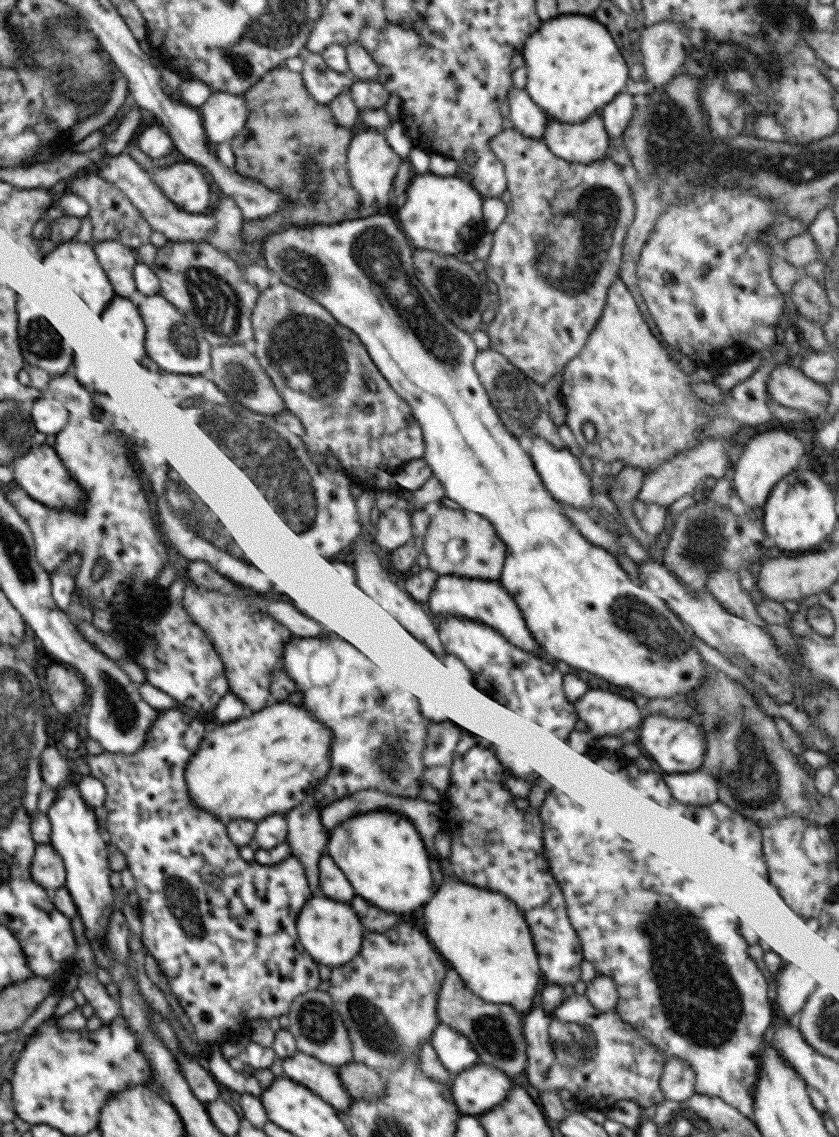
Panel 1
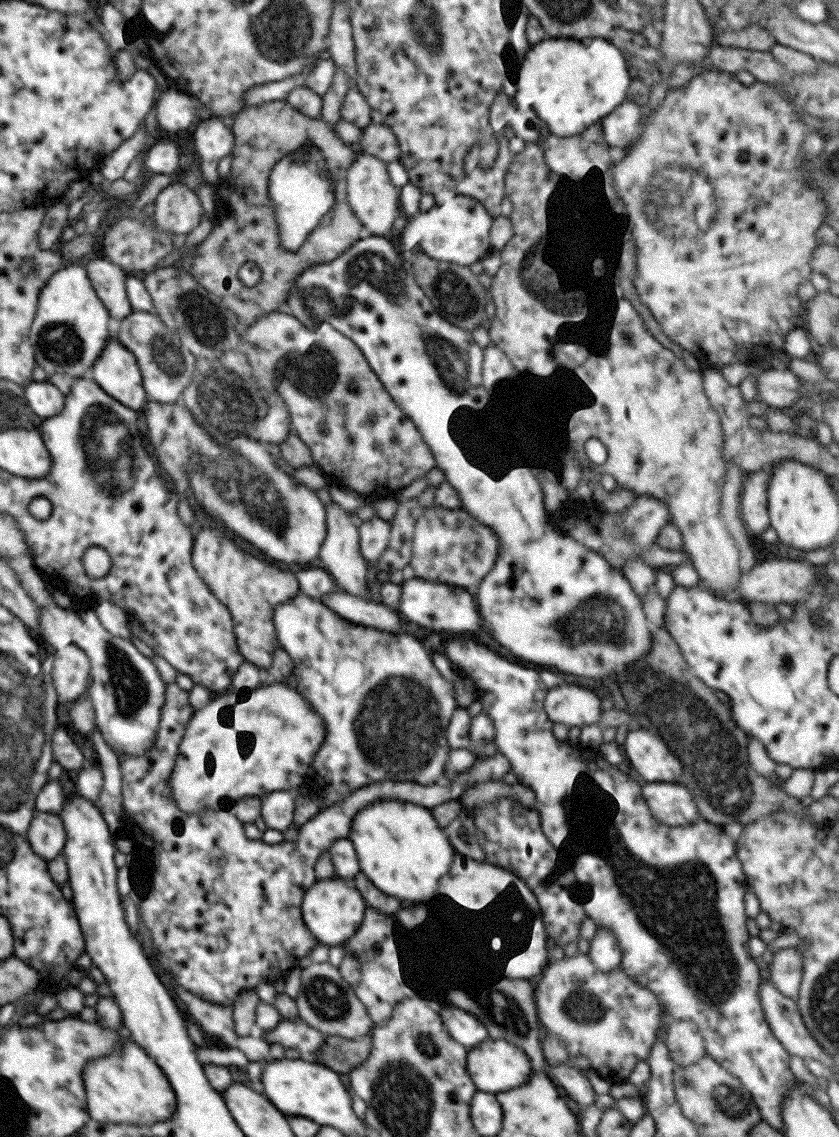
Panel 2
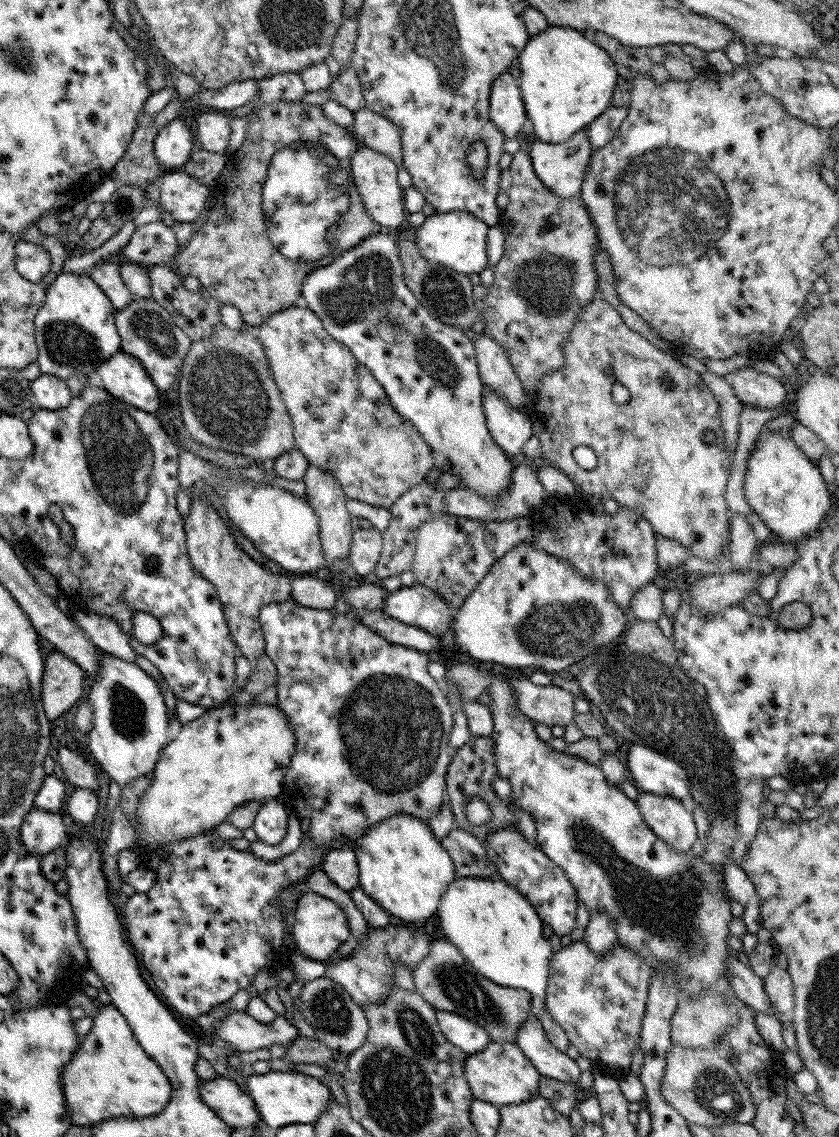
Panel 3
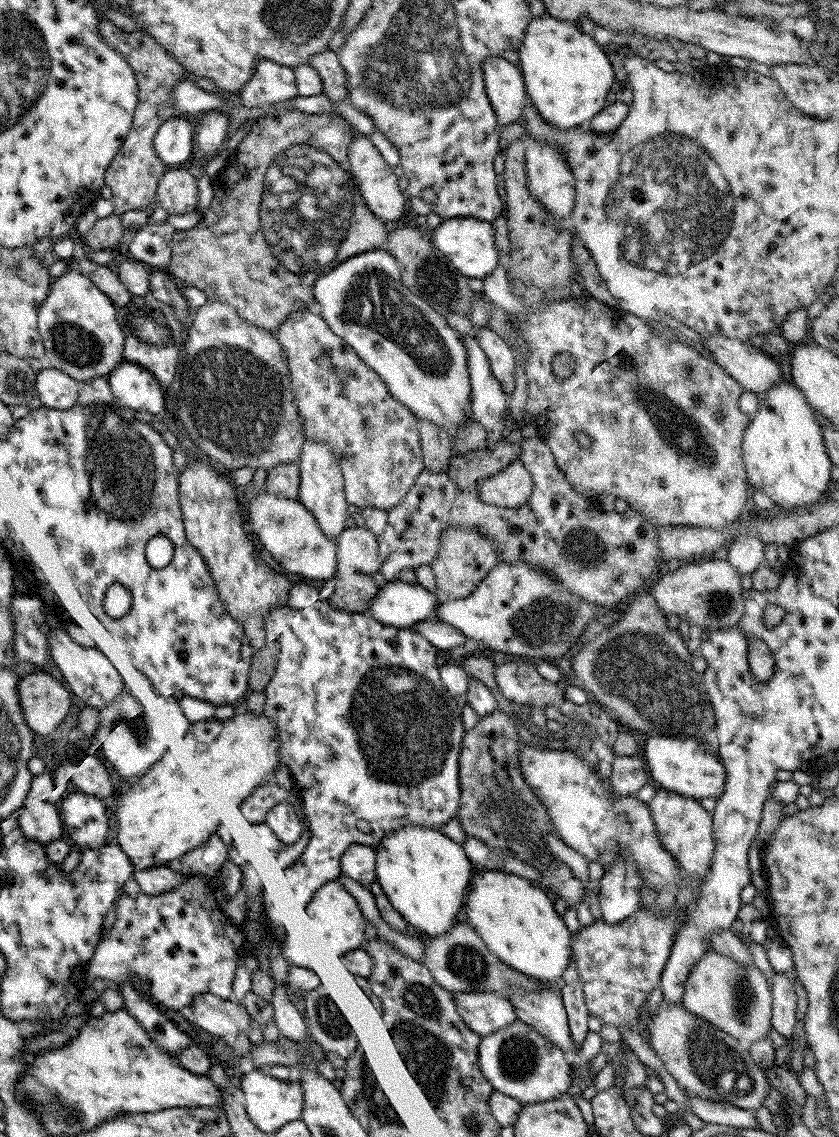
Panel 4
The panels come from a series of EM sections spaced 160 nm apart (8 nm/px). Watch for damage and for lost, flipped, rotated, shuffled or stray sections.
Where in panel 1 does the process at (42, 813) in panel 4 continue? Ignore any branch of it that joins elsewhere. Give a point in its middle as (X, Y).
(48, 870)

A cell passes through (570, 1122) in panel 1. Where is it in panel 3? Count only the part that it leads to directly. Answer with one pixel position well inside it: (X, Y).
(550, 1062)

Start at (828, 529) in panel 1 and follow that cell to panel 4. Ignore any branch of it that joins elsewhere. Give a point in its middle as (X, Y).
(784, 452)

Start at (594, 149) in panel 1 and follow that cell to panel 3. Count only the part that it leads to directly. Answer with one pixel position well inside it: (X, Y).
(562, 167)

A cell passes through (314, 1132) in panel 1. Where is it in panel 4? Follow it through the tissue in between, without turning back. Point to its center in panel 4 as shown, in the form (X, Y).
(271, 1103)

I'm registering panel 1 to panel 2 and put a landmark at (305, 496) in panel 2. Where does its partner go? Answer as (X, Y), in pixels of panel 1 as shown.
(326, 490)

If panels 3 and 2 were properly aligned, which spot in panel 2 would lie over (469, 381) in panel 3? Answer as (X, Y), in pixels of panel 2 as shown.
(474, 375)

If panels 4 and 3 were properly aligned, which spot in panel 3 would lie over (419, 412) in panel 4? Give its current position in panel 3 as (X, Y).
(419, 411)

